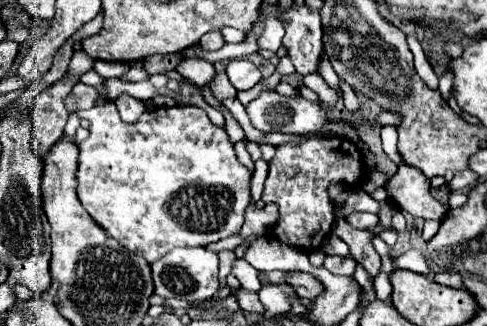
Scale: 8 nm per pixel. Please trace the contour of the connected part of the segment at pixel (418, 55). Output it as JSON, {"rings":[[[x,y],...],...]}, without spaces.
{"rings":[[[409,35],[409,37],[407,37],[407,43],[409,43],[409,49],[413,51],[413,57],[415,57],[415,71],[417,71],[417,75],[419,75],[431,89],[437,89],[437,75],[435,75],[435,71],[431,69],[431,65],[429,65],[429,61],[427,61],[427,57],[425,57],[425,53],[423,53],[417,37],[415,37],[415,35]]]}

